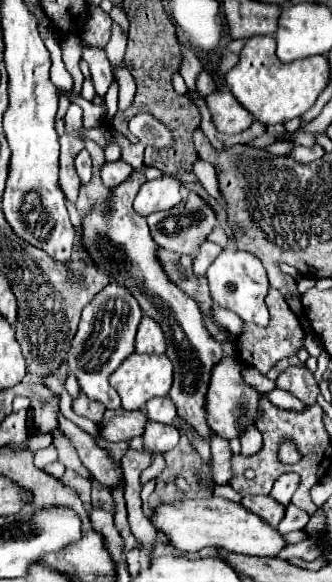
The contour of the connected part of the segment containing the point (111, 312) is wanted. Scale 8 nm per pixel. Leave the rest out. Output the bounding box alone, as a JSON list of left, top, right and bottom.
[67,283,143,409]

